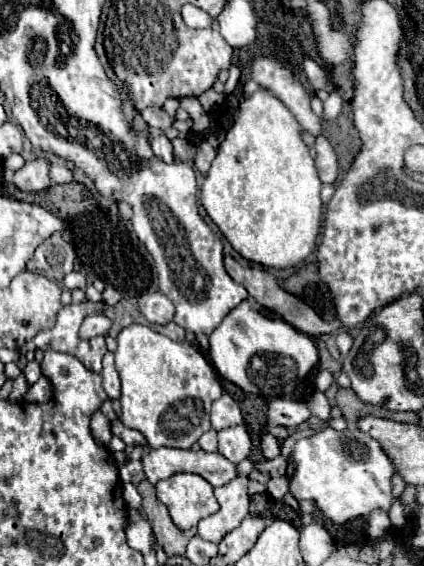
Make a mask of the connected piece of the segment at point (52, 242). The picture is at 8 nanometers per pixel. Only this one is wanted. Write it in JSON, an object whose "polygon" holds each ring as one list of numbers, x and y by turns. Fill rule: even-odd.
{"polygon":[[60,235,48,237,34,253,34,257,26,263,28,271,36,271,48,279,62,281,66,273,72,271,76,253,74,247]]}

